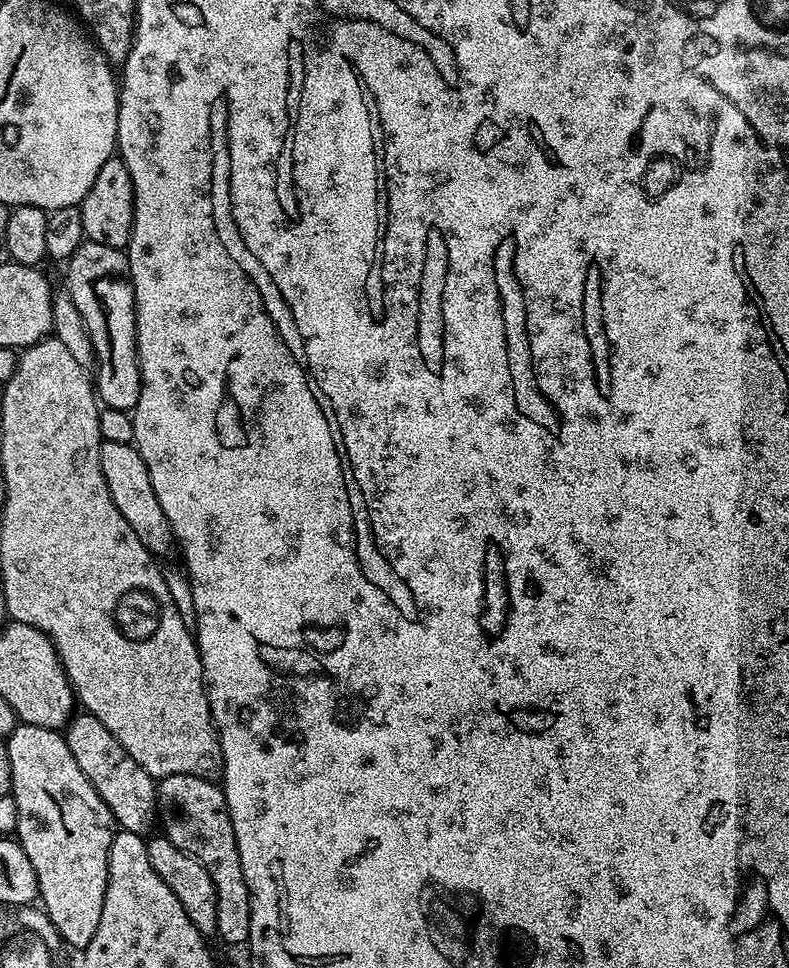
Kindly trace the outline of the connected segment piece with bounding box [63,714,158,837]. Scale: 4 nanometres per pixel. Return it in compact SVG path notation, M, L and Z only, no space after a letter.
M87 714L73 715L66 725L63 733L66 746L70 746L70 754L74 754L74 762L82 769L82 774L90 778L94 790L110 806L110 814L115 818L117 825L125 832L133 832L139 836L147 837L153 831L158 820L156 810L156 785L157 781L126 750L122 750L122 742L98 722L98 718Z

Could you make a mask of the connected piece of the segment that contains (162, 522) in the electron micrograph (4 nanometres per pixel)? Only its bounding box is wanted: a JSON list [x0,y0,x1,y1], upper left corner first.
[100,442,177,558]

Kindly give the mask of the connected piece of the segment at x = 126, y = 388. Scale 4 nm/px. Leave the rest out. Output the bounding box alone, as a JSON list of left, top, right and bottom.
[66,239,142,413]

